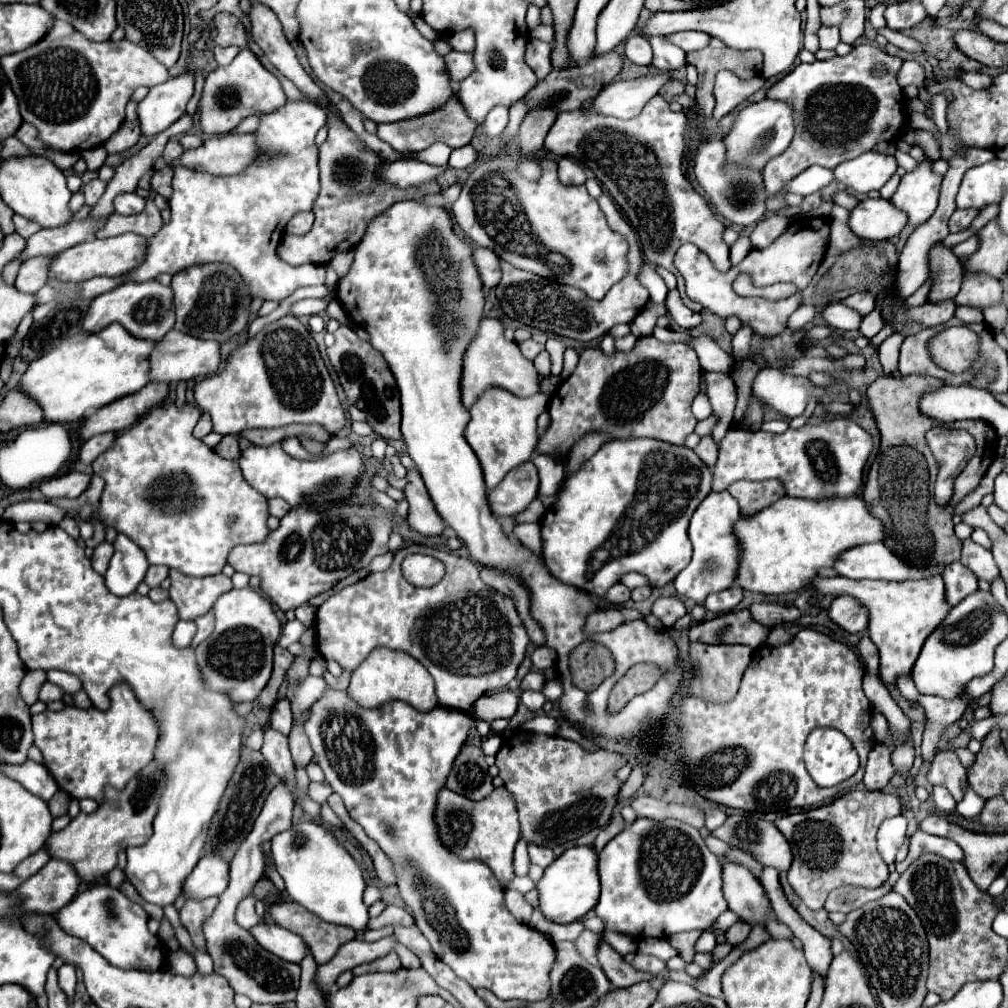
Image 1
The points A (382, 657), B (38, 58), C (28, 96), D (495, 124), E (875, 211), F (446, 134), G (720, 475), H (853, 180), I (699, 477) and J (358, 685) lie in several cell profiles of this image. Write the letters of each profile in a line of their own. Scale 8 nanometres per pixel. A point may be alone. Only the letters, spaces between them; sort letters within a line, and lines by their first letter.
A J
B C
D
E
F
G
H
I

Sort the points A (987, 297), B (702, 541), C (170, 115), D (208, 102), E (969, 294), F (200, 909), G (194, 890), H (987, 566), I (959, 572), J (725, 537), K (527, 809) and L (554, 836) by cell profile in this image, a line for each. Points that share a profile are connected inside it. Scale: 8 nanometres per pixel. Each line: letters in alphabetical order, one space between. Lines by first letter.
A E
B J
C
D
F
G
H
I
K L

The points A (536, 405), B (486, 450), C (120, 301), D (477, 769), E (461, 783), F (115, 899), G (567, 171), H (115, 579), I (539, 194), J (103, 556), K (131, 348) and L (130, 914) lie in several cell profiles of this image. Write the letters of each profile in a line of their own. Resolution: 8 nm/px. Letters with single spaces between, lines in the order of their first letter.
A B
C
D E
F L
G
H
I
J
K

